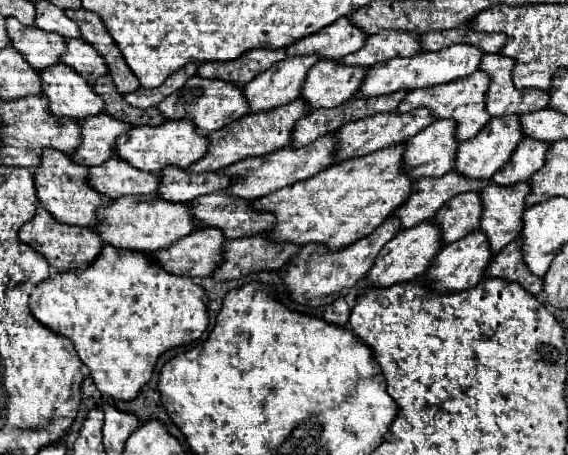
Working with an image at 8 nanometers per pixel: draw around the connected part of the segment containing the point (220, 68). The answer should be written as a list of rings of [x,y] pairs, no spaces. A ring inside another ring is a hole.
[[[255,49],[245,53],[243,57],[235,61],[225,61],[225,63],[201,63],[197,67],[199,77],[207,79],[221,79],[233,85],[245,85],[251,79],[255,79],[259,73],[267,71],[271,65],[279,63],[285,59],[285,49]]]

